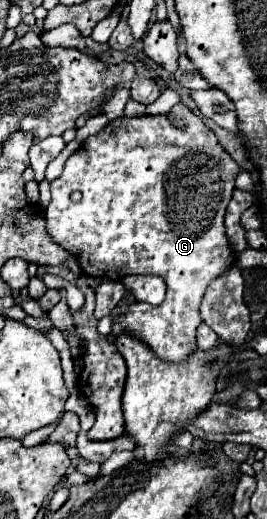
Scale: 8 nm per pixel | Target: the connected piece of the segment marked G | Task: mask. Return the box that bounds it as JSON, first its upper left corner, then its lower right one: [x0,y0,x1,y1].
[46,103,240,363]

